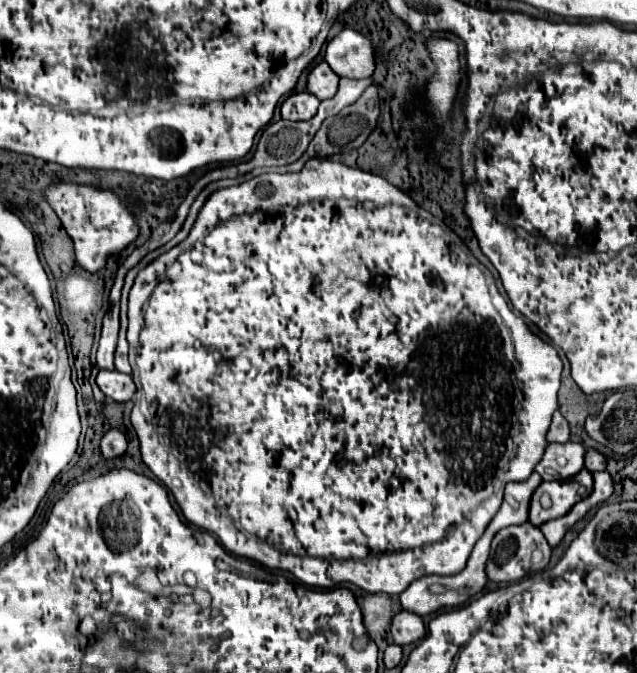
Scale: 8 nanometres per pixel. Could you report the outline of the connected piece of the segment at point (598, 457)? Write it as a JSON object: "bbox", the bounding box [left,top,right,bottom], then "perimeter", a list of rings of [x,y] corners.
{"bbox":[585,449,607,471],"perimeter":[[[587,449],[585,453],[585,469],[593,471],[603,471],[607,465],[607,459],[597,451],[597,449]]]}

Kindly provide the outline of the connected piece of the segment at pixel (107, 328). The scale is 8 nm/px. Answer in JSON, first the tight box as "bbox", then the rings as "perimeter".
{"bbox":[97,309,119,369],"perimeter":[[[109,309],[105,315],[105,325],[99,339],[97,349],[97,365],[101,369],[113,369],[113,355],[117,347],[117,333],[119,333],[119,309]]]}

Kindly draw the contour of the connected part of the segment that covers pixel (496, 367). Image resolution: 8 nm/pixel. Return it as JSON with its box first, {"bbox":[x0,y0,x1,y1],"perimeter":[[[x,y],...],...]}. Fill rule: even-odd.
{"bbox":[129,157,563,595],"perimeter":[[[315,157],[315,159],[309,159],[305,163],[305,167],[297,173],[283,173],[283,175],[281,173],[263,173],[259,177],[253,177],[253,179],[241,183],[241,185],[227,187],[227,189],[217,189],[209,195],[209,199],[201,207],[191,233],[205,233],[205,235],[201,239],[187,237],[177,247],[159,255],[155,261],[151,261],[147,267],[143,267],[137,273],[135,283],[131,287],[131,293],[129,293],[129,309],[141,309],[143,311],[145,305],[147,305],[147,311],[143,311],[145,325],[143,325],[143,335],[139,339],[139,349],[137,349],[137,367],[139,367],[139,377],[141,377],[141,385],[143,385],[143,391],[145,391],[145,399],[149,403],[149,413],[151,413],[151,417],[131,415],[131,423],[133,423],[135,433],[139,437],[141,457],[143,457],[145,465],[175,495],[175,499],[177,499],[179,507],[183,509],[183,515],[187,517],[187,521],[197,525],[197,527],[203,527],[203,529],[211,531],[213,535],[217,535],[221,539],[223,547],[227,551],[231,551],[233,555],[247,557],[247,559],[257,561],[265,567],[271,567],[271,569],[289,571],[301,583],[311,585],[311,587],[331,589],[331,587],[337,587],[339,583],[353,583],[353,585],[357,585],[357,587],[361,587],[363,591],[369,591],[369,593],[399,595],[419,577],[425,577],[425,575],[457,575],[467,565],[467,559],[469,559],[475,543],[483,535],[485,527],[489,525],[493,515],[499,511],[501,501],[503,501],[505,483],[527,479],[533,473],[539,459],[543,457],[543,451],[547,447],[547,431],[549,431],[549,425],[551,425],[551,415],[559,405],[557,403],[557,393],[559,393],[559,385],[561,385],[559,377],[561,377],[563,363],[561,363],[561,357],[559,357],[557,349],[551,343],[545,343],[539,335],[535,335],[529,329],[529,325],[525,323],[525,319],[519,313],[515,313],[513,309],[509,309],[507,301],[503,299],[498,290],[492,273],[475,259],[475,255],[467,249],[467,245],[461,241],[461,237],[457,237],[443,221],[433,217],[431,213],[427,213],[407,193],[403,193],[399,187],[385,181],[383,177],[379,177],[375,173],[367,173],[363,169],[357,169],[357,167],[347,167],[339,161]],[[207,225],[215,225],[215,227],[207,233]],[[169,275],[177,275],[175,291],[167,291],[167,287],[171,287],[171,283],[161,283]]]}

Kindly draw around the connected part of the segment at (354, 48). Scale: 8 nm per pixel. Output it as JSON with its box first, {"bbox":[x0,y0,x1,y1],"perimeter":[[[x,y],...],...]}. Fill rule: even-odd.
{"bbox":[325,29,375,79],"perimeter":[[[345,29],[329,41],[325,61],[339,77],[365,79],[371,77],[375,71],[373,47],[369,39],[365,39],[353,29]]]}

